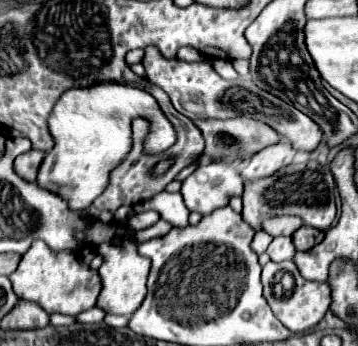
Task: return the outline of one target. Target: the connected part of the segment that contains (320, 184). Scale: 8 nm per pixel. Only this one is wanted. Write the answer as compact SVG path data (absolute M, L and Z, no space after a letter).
M307 160L305 164L289 164L285 166L285 170L279 170L269 178L257 182L245 182L243 220L255 232L261 230L261 224L267 218L283 214L299 216L303 218L303 224L327 232L331 222L335 220L335 180L331 170L315 160Z

